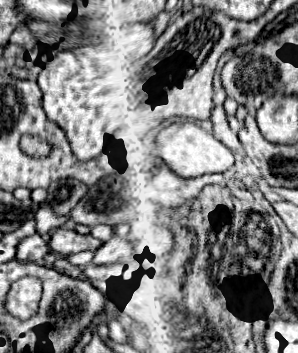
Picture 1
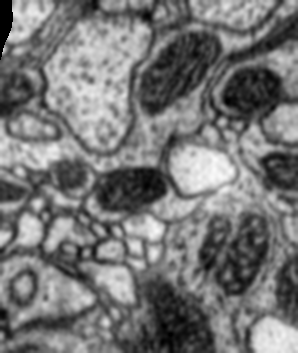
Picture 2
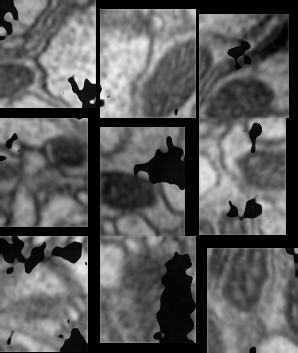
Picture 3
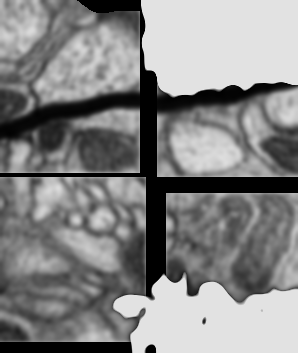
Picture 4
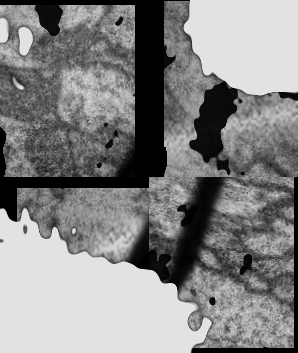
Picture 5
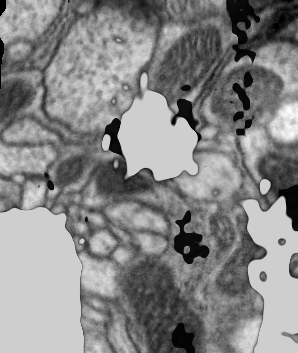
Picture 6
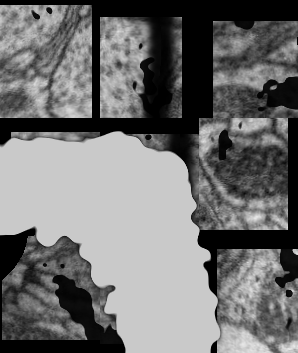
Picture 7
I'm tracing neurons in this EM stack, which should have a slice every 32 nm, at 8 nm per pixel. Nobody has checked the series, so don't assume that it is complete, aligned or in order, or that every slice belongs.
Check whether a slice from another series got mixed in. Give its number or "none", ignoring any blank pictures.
5

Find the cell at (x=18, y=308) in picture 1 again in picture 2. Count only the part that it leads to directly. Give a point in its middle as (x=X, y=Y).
(x=23, y=288)

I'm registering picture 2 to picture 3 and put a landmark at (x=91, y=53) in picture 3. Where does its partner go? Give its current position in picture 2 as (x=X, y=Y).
(x=94, y=59)

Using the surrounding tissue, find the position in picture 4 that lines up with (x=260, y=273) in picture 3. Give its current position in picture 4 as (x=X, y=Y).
(x=282, y=244)

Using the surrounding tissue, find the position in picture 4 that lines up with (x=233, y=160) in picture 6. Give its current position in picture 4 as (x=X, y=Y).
(x=236, y=138)

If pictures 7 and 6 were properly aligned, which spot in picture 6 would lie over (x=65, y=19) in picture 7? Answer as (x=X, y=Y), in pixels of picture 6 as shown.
(x=59, y=13)

